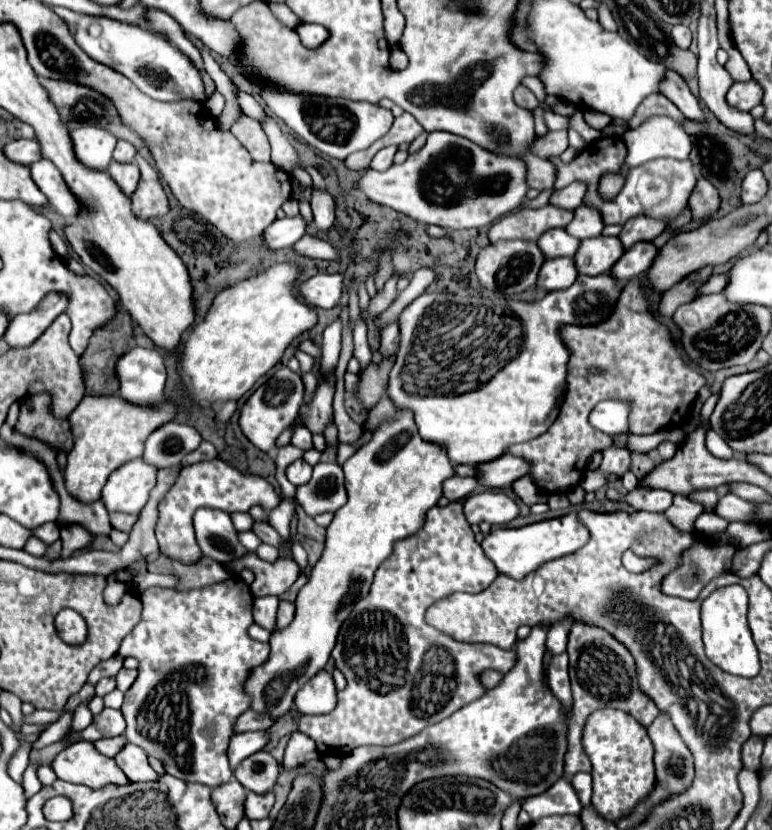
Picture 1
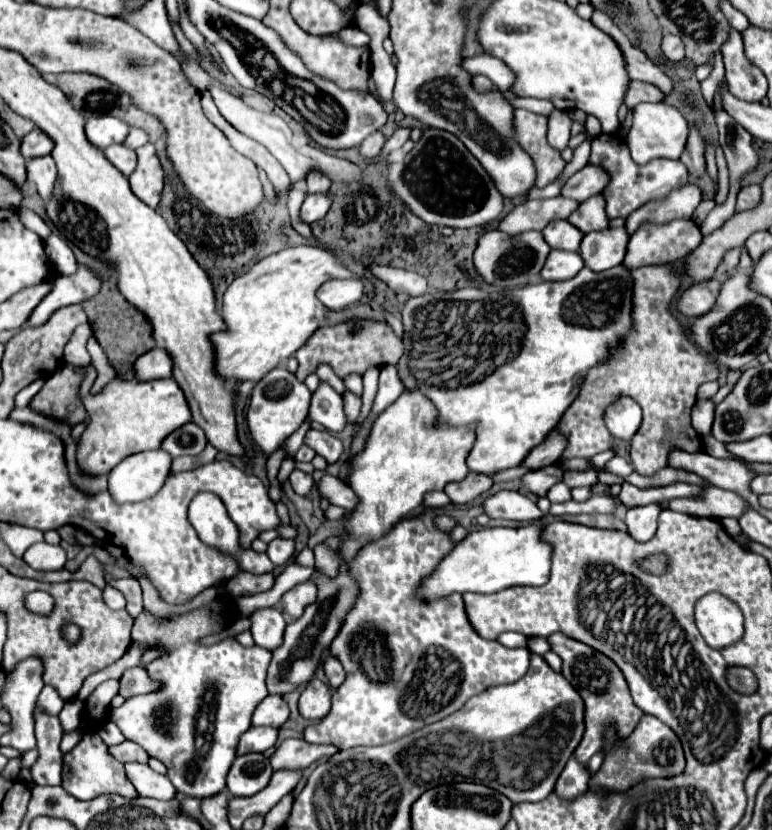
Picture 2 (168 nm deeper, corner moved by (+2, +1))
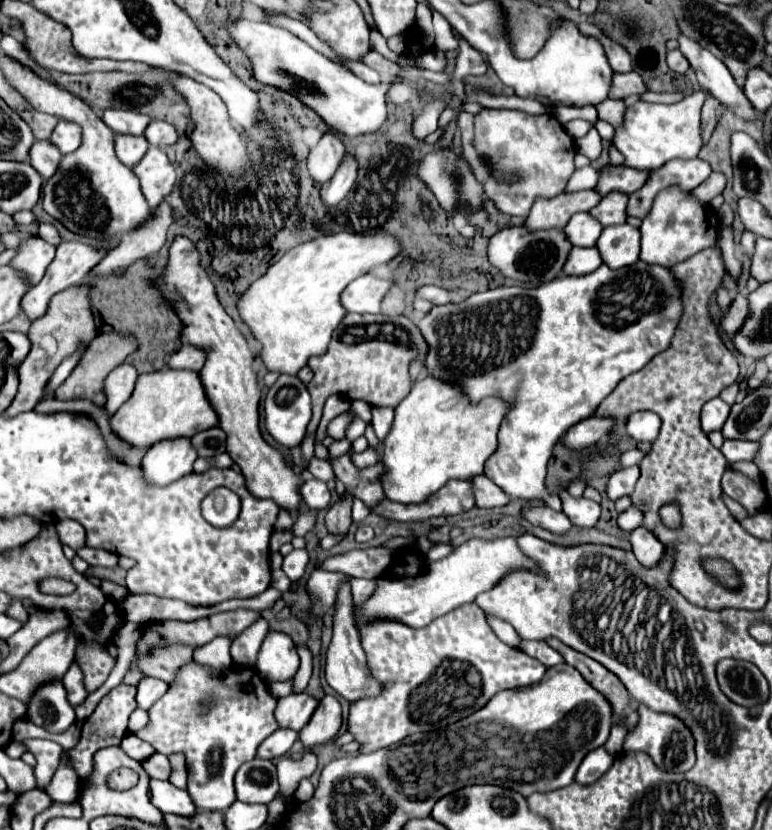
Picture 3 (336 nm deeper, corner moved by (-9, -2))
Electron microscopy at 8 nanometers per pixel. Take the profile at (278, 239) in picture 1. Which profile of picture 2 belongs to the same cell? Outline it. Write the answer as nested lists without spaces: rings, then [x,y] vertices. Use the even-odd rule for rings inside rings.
[[[309,194],[301,206],[301,220],[307,224],[313,224],[321,220],[331,206],[331,196],[323,194]]]

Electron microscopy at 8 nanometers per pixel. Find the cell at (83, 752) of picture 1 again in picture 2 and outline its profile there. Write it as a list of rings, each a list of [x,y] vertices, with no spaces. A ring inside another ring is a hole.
[[[87,734],[79,740],[79,744],[63,756],[63,782],[61,786],[79,800],[91,800],[103,794],[123,794],[125,798],[135,798],[137,790],[127,782],[125,770],[121,762],[115,762],[111,754],[107,752],[105,742],[99,738],[99,734]]]

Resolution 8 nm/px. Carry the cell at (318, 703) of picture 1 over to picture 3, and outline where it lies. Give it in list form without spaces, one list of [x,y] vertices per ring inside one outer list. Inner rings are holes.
[[[326,695],[320,701],[308,725],[300,731],[300,743],[306,751],[312,751],[318,745],[334,741],[338,737],[340,727],[342,727],[342,707],[336,697]]]

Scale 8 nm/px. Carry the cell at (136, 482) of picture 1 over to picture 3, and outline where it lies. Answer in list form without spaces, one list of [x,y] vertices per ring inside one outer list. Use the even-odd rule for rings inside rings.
[[[188,437],[162,439],[150,447],[142,461],[146,481],[164,487],[180,477],[192,473],[192,465],[198,459],[198,453]]]

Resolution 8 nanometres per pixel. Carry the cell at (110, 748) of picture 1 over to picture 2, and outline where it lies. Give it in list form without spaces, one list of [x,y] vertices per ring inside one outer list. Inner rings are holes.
[[[125,740],[125,742],[117,744],[117,746],[109,746],[109,752],[119,762],[133,762],[135,760],[135,762],[145,764],[147,758],[149,758],[149,754],[145,750],[141,750],[141,746],[137,746],[135,742],[129,742],[129,740]]]

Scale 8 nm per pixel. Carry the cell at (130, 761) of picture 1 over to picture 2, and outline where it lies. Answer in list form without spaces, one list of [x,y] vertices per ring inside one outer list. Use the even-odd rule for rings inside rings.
[[[127,762],[125,772],[127,772],[127,778],[133,782],[133,786],[137,788],[137,792],[143,796],[151,796],[151,798],[159,798],[159,800],[171,800],[177,792],[173,788],[173,784],[163,774],[153,772],[147,764]]]

